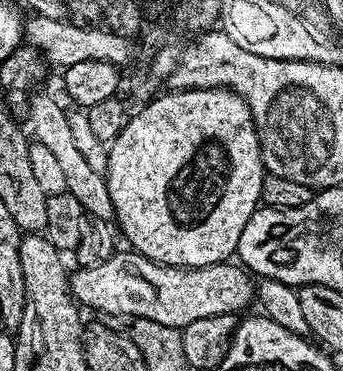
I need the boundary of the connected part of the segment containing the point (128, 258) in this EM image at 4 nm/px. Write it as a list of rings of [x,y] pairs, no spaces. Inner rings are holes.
[[[116,252],[108,260],[104,260],[104,264],[96,264],[95,266],[84,266],[75,269],[72,277],[70,278],[70,292],[74,295],[75,299],[83,307],[91,306],[92,309],[98,310],[99,315],[104,314],[123,314],[130,317],[143,317],[147,320],[156,320],[159,324],[168,324],[169,326],[177,326],[179,328],[192,324],[192,320],[204,320],[204,316],[220,316],[221,314],[237,315],[238,310],[242,310],[251,301],[252,303],[256,298],[256,282],[253,277],[241,265],[233,264],[229,261],[218,262],[215,266],[195,266],[193,268],[187,268],[185,266],[161,266],[159,262],[153,262],[151,258],[146,258],[142,254],[137,252]]]

